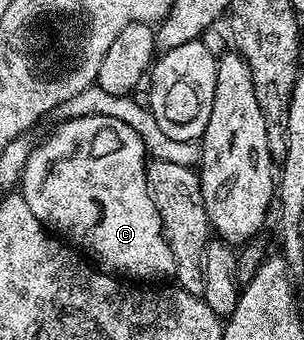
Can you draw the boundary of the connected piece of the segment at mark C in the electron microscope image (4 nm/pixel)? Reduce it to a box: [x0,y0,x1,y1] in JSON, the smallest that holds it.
[20,114,174,278]

